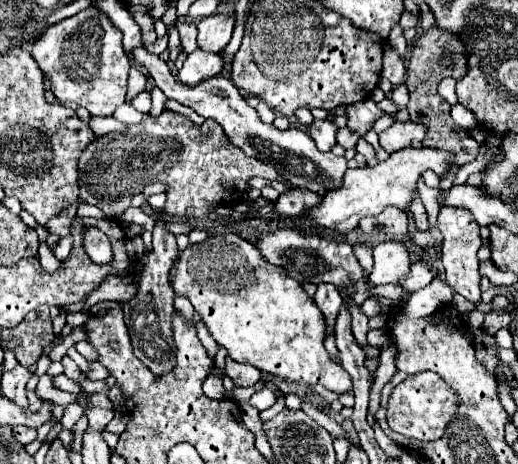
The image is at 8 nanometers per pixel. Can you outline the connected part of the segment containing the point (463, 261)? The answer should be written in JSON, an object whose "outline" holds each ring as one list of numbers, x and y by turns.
{"outline":[[445,206,439,212,439,230,443,232,443,266,445,266,445,274,447,274,447,284,461,294,463,298,467,298,469,302,477,304,481,302,481,290,479,290,479,260,477,260,477,250,481,246,481,238,479,238,479,226,473,218,473,214,465,208,451,208]]}

